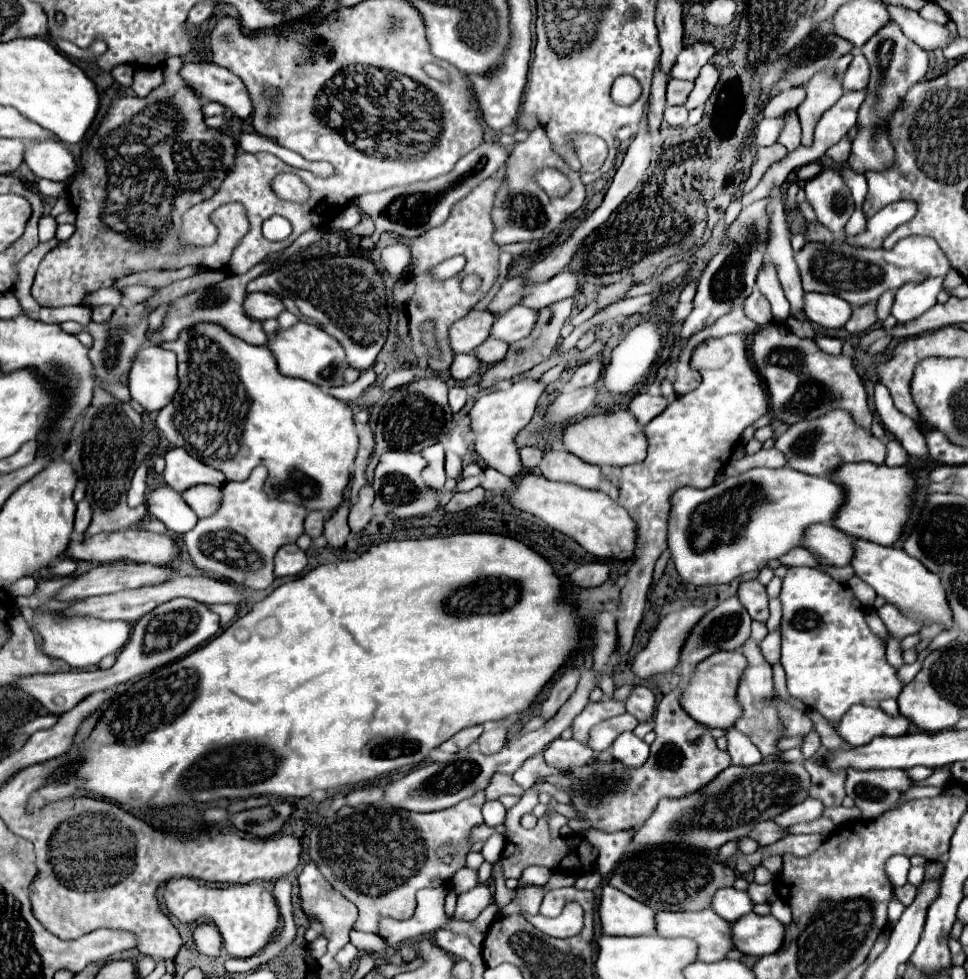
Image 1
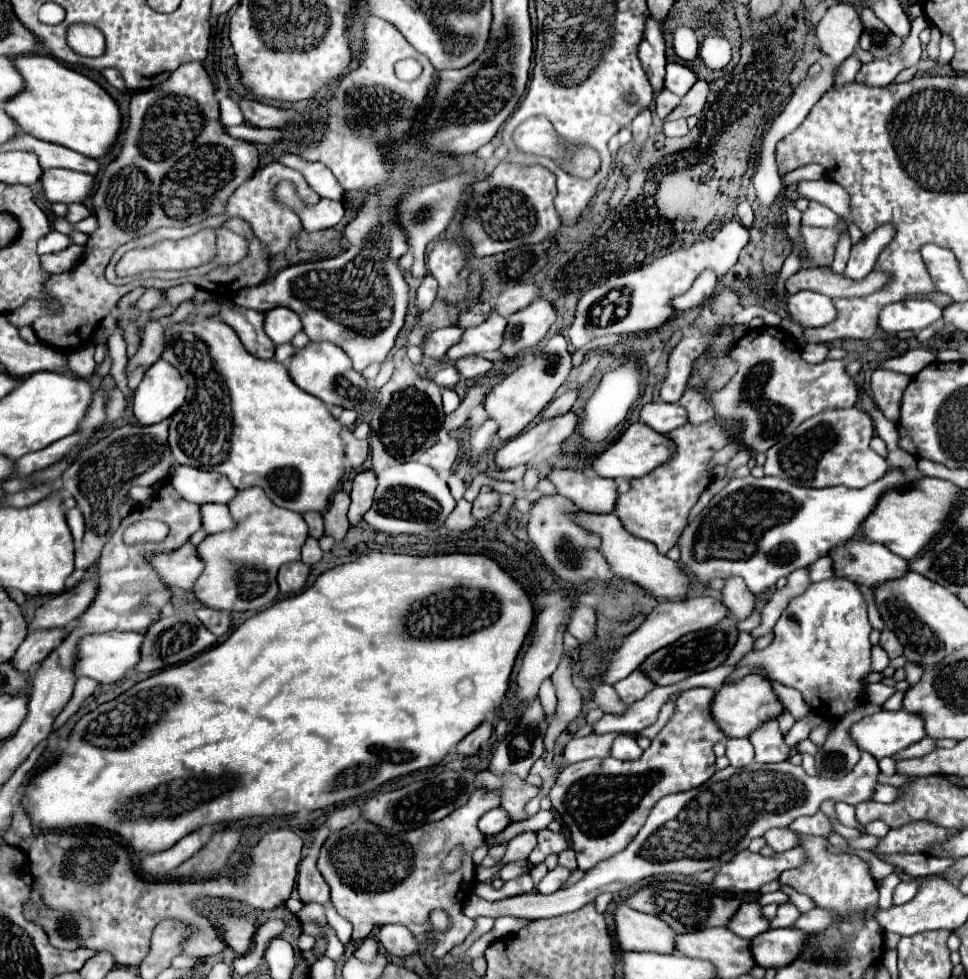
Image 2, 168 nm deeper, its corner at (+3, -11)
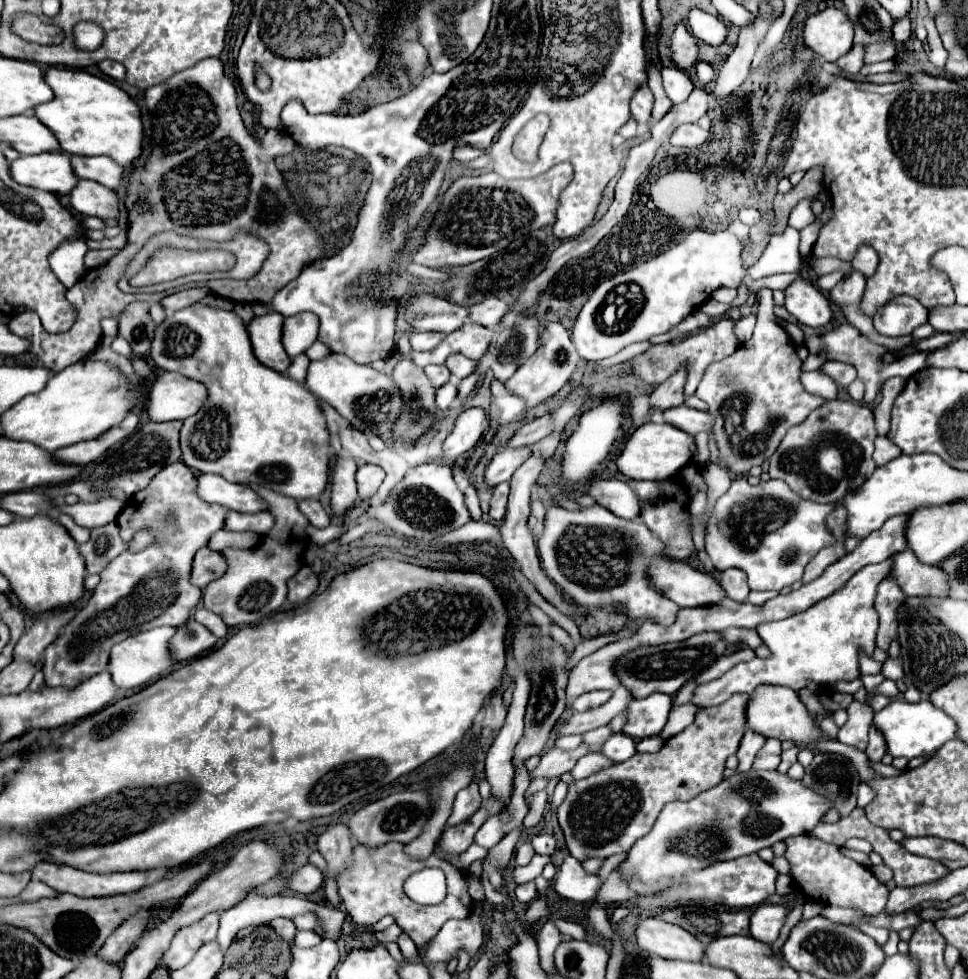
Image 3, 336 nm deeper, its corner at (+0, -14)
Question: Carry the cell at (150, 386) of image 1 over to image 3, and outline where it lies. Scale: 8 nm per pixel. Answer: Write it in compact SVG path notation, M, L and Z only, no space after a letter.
M162 372L150 388L148 416L154 422L186 420L204 406L206 394L204 384L178 372Z

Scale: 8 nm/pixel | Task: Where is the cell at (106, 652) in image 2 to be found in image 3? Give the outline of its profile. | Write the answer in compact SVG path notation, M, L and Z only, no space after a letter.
M160 626L160 628L152 628L148 632L140 632L136 636L128 636L126 640L118 642L112 648L112 656L110 656L110 664L108 664L112 682L120 688L130 690L130 688L144 688L148 684L164 678L166 674L170 674L172 668L178 664L178 660L172 656L172 650L170 650L172 634L176 634L176 628Z

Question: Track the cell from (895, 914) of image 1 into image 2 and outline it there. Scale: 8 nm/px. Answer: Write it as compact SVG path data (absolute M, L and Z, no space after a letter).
M892 873L879 883L879 901L878 906L882 909L889 909L893 904L892 896L894 889L901 882L899 875Z

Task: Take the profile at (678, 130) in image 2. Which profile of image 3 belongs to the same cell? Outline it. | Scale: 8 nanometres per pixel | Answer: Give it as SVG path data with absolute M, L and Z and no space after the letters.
M682 124L674 130L670 144L692 148L692 146L700 146L702 142L706 142L708 136L710 136L710 132L702 130L698 124Z

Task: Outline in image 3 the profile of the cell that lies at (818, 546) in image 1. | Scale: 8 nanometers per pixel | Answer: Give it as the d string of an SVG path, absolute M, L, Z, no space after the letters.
M904 550L894 556L890 576L898 580L898 586L908 596L948 596L948 574L940 566L922 564L912 550Z

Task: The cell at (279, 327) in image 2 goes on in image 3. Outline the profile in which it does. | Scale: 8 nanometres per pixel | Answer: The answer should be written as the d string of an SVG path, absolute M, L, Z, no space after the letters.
M300 312L284 320L284 348L290 358L304 354L318 340L318 318L312 312Z

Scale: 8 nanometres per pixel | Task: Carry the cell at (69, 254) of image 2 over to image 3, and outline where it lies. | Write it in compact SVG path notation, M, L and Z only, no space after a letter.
M112 248L112 250L90 250L86 254L86 268L98 268L98 266L104 266L110 258L114 258L120 250L118 248Z

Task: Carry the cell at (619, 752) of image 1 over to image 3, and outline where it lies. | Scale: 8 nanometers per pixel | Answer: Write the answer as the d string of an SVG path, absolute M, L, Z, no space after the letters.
M624 732L612 734L602 746L602 754L614 762L624 762L636 754L636 742Z

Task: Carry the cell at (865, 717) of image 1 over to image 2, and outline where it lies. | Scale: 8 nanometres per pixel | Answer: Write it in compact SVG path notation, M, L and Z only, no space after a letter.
M879 711L875 715L867 715L865 719L857 721L851 727L851 739L857 743L857 747L861 751L871 753L875 759L883 759L883 757L891 757L897 751L921 741L925 737L925 729L923 729L923 719L919 715L907 713L907 711Z

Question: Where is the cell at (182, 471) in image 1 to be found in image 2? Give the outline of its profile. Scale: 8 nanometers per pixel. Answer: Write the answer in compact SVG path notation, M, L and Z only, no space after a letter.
M181 465L171 475L173 489L191 503L227 503L235 497L237 489L225 475L215 471L199 471L195 467Z

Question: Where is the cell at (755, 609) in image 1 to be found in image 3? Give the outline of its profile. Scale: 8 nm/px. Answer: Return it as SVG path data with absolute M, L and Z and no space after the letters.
M738 568L724 570L722 576L720 576L720 584L726 590L728 598L732 598L736 602L746 602L750 588L748 588L748 582L746 582L746 574L742 570L738 570Z

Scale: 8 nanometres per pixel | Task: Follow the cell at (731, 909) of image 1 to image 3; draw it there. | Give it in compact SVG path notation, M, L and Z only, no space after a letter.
M762 904L758 908L754 908L752 912L752 920L750 920L750 934L766 944L776 942L776 938L780 936L780 930L786 922L788 916L788 906L784 904Z

